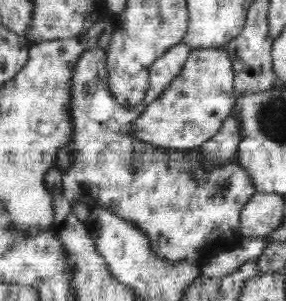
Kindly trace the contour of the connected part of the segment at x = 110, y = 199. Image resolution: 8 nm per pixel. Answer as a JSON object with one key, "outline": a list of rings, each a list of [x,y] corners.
{"outline":[[[180,43],[155,60],[149,70],[146,98],[131,109],[120,106],[109,92],[105,50],[95,48],[80,54],[71,84],[73,136],[66,145],[71,149],[69,153],[73,157],[73,166],[62,174],[62,194],[71,204],[78,202],[87,206],[95,204],[96,207],[111,209],[119,217],[135,223],[135,227],[139,227],[150,238],[152,251],[159,258],[175,262],[178,266],[187,261],[201,268],[220,252],[235,249],[245,240],[239,230],[239,218],[247,201],[256,193],[251,175],[237,163],[237,160],[214,166],[207,171],[207,167],[201,161],[199,147],[183,150],[155,147],[131,135],[131,124],[143,114],[151,102],[160,98],[173,78],[179,76],[191,51],[192,48],[187,44]]]}

